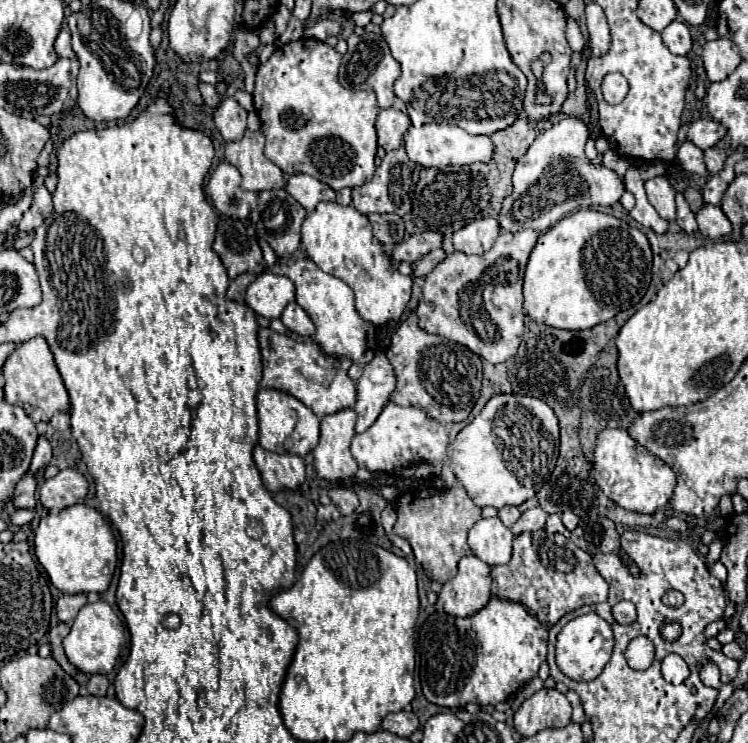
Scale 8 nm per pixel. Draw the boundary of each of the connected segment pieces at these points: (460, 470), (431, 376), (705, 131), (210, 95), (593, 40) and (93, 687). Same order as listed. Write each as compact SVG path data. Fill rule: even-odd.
M494 395L452 441L452 471L478 507L520 505L532 499L554 469L560 449L560 425L554 411L532 395Z
M410 313L392 335L386 357L396 373L396 389L390 401L402 407L418 407L442 425L464 421L470 415L482 385L482 361L470 349L446 337L426 333L418 327L416 313Z
M712 117L690 123L690 131L688 131L688 139L694 141L700 149L714 147L718 141L724 139L724 135L726 135L726 127Z
M198 83L198 89L202 91L204 101L214 109L218 105L218 93L216 93L216 89L212 85L206 85L206 83Z
M596 3L586 5L586 23L588 23L588 33L590 33L590 49L594 57L600 57L610 49L610 33L608 33L608 23L604 9Z
M92 675L90 677L90 681L88 681L88 691L90 691L90 695L100 695L100 697L104 697L106 695L106 691L108 691L108 679L104 677L104 675Z

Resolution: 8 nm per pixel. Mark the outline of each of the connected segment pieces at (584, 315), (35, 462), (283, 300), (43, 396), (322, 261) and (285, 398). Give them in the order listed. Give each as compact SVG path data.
M578 209L536 241L524 271L524 309L536 323L568 331L590 329L634 307L652 281L650 269L652 251L640 229L606 213Z
M40 435L38 437L38 443L36 443L36 451L34 451L34 457L32 457L32 465L30 465L30 471L32 473L38 473L42 471L52 459L52 447L50 447L50 441Z
M262 273L246 289L246 305L266 319L280 317L290 301L294 301L294 283L288 277Z
M34 337L14 349L14 353L6 359L2 367L6 385L4 385L4 399L10 405L22 407L34 423L38 421L50 421L56 411L70 411L70 399L68 391L62 383L62 377L58 373L58 367L54 363L54 355L48 347L48 341L44 337Z
M336 201L318 203L302 223L302 245L308 257L326 273L342 279L356 295L356 309L362 319L382 325L386 321L398 321L410 301L412 279L400 275L396 265L386 257L382 245L372 235L370 221L358 213L352 205L344 207Z
M260 389L256 395L258 421L260 421L260 445L272 453L290 453L304 457L318 445L320 419L296 397L278 389Z

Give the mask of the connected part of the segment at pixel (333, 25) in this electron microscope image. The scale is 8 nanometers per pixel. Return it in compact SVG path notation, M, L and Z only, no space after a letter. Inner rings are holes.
M316 19L314 23L310 23L304 29L304 37L308 39L316 39L316 41L326 41L326 37L330 35L338 35L342 29L342 25L338 21L330 21L330 19Z

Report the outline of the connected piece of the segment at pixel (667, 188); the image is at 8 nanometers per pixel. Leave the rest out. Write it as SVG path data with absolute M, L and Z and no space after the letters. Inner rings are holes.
M654 177L652 181L644 183L646 195L650 205L658 211L658 215L666 221L676 219L676 203L674 203L674 189L666 177Z

